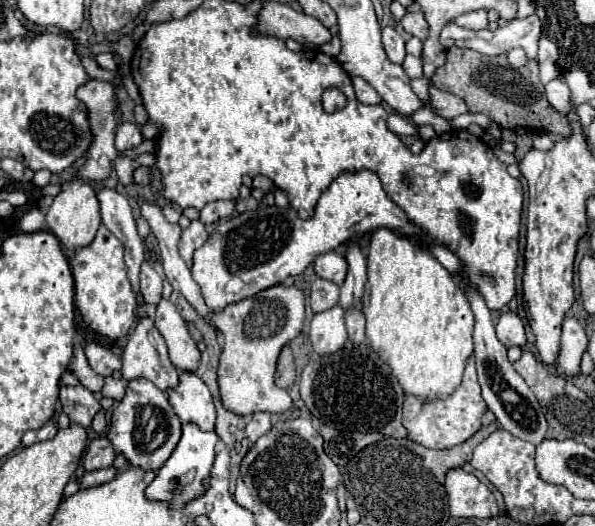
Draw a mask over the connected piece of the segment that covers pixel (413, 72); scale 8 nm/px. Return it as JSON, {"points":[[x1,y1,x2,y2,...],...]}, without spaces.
{"points":[[409,53,406,54,402,66,410,79,420,78,423,75,421,60]]}

